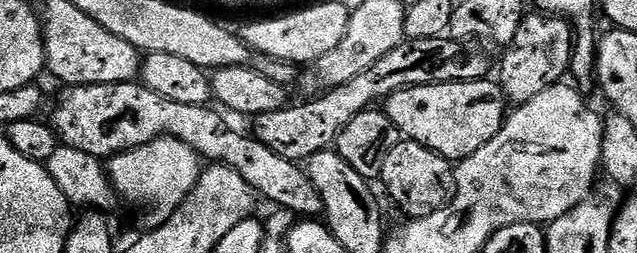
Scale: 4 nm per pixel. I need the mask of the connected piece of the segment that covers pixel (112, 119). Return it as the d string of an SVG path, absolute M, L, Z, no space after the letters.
M140 81L95 83L85 87L68 87L65 92L50 118L51 126L63 146L90 153L104 161L156 139L174 138L192 147L201 160L233 167L261 200L269 199L276 203L277 208L290 210L298 217L312 217L321 210L320 194L299 162L278 157L274 149L262 145L262 141L251 134L243 135L228 127L227 121L219 115L221 112L211 111L211 106L178 105L178 101L170 101L154 93L154 89L145 87Z

